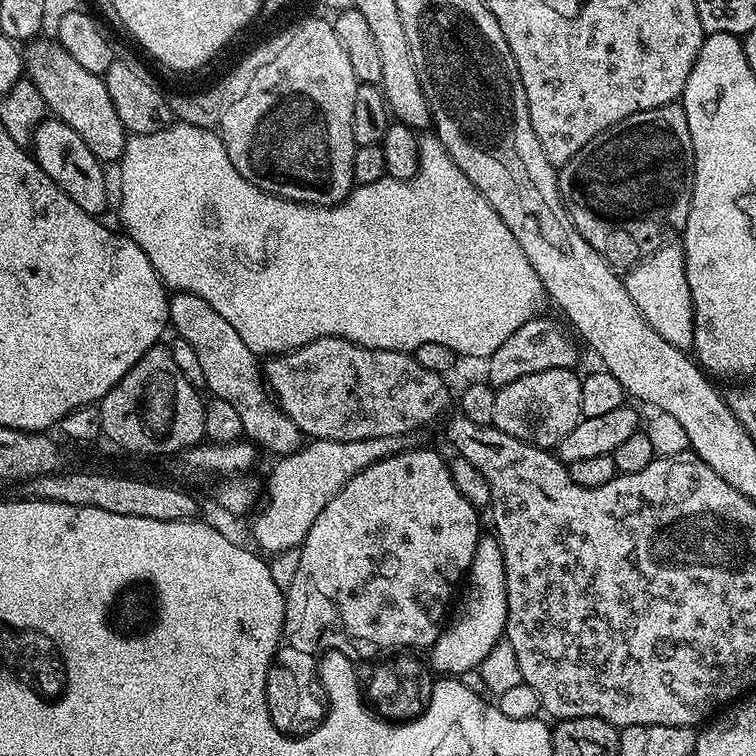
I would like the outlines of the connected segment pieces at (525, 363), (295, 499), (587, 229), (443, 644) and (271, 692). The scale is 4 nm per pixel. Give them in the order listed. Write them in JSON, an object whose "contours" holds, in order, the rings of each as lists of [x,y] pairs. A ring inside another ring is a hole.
{"contours":[[[[533,318],[527,320],[522,326],[518,326],[518,330],[514,330],[514,334],[506,338],[503,349],[496,355],[487,357],[487,383],[496,388],[505,388],[510,382],[518,382],[518,378],[526,378],[526,374],[538,374],[542,370],[551,368],[575,369],[577,367],[577,341],[570,335],[569,329],[559,319],[558,321],[540,319]]],[[[409,434],[362,438],[354,442],[312,440],[305,443],[299,451],[279,457],[268,476],[268,488],[266,484],[262,503],[251,517],[251,543],[264,554],[277,554],[291,548],[299,548],[310,526],[314,526],[314,518],[322,514],[326,502],[330,502],[330,498],[334,498],[334,494],[338,494],[338,490],[342,490],[342,486],[346,486],[346,482],[350,482],[354,474],[366,470],[366,466],[374,466],[374,462],[382,458],[390,458],[395,452],[417,447],[416,438],[415,435]]],[[[680,102],[642,110],[638,114],[630,114],[630,118],[622,118],[622,122],[610,126],[605,132],[599,132],[593,140],[586,142],[586,146],[582,146],[582,150],[578,150],[578,154],[574,154],[574,158],[570,158],[563,164],[558,172],[560,197],[578,234],[582,234],[582,238],[586,238],[586,242],[590,242],[590,246],[594,246],[594,250],[598,250],[598,254],[602,254],[602,258],[606,258],[606,262],[617,270],[634,267],[650,254],[657,252],[663,244],[675,241],[683,233],[692,205],[695,177],[696,163],[694,162],[694,146],[690,142],[690,122],[686,122],[686,110]]],[[[481,535],[474,550],[472,564],[466,573],[467,584],[468,589],[460,600],[456,614],[454,612],[441,629],[440,636],[432,644],[428,654],[431,669],[442,676],[464,676],[470,670],[475,671],[494,645],[503,639],[508,617],[506,566],[503,550],[495,535]]],[[[273,654],[264,663],[264,716],[268,716],[268,724],[272,724],[272,732],[276,732],[280,740],[300,744],[300,740],[312,740],[312,736],[328,724],[328,716],[332,716],[332,695],[328,692],[328,684],[324,684],[323,654],[287,655]]]]}

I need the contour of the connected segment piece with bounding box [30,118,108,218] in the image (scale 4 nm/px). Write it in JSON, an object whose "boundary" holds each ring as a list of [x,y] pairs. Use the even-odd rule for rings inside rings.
{"boundary":[[[45,118],[32,133],[30,151],[35,156],[38,166],[42,166],[42,170],[50,174],[54,183],[66,195],[74,198],[74,202],[78,202],[82,210],[86,210],[86,214],[97,218],[105,215],[103,212],[108,208],[108,180],[104,177],[105,165],[96,157],[94,150],[90,150],[90,146],[86,146],[86,142],[82,142],[82,138],[74,134],[74,130],[70,130],[70,126],[55,118]]]}

